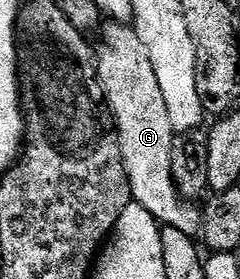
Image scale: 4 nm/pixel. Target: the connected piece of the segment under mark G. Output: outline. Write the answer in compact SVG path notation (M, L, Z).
M115 21L106 24L107 27L103 26L100 31L106 47L97 48L96 70L105 106L118 133L122 164L130 182L133 202L144 205L162 227L197 236L202 230L202 213L193 202L186 202L178 195L174 184L171 152L176 119L168 113L168 105L164 105L164 93L160 93L160 81L156 81L156 69L152 69L148 49L144 49L133 26Z

